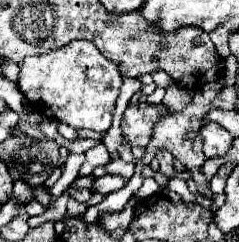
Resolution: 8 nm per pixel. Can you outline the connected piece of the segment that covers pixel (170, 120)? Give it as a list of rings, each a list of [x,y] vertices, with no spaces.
[[[214,82],[214,86],[204,86],[204,88],[196,94],[194,104],[190,104],[186,110],[182,110],[180,114],[166,114],[166,116],[160,116],[158,122],[154,124],[154,136],[152,136],[154,140],[150,140],[150,144],[146,146],[146,156],[142,158],[142,160],[146,162],[146,165],[149,165],[150,160],[154,158],[154,154],[156,154],[158,148],[164,148],[164,150],[172,152],[174,158],[178,158],[188,170],[194,172],[194,182],[198,184],[198,190],[200,190],[202,194],[206,194],[206,196],[212,196],[212,192],[210,192],[210,188],[208,188],[208,180],[206,180],[204,174],[200,172],[200,166],[202,166],[204,160],[206,160],[206,156],[202,154],[202,138],[200,138],[200,136],[186,138],[186,134],[190,134],[190,132],[196,134],[196,132],[200,130],[200,120],[208,114],[210,102],[214,100],[214,96],[216,96],[220,90],[222,90],[222,84],[220,84],[220,82]]]

